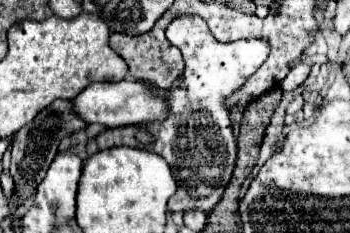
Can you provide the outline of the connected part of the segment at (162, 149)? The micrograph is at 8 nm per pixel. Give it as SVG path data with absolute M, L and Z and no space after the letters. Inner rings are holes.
M179 16L167 26L167 40L183 52L185 70L181 78L175 80L167 104L167 118L163 122L141 124L139 126L121 126L101 132L95 140L99 150L111 146L137 146L135 134L147 130L155 136L151 150L167 160L171 172L179 184L179 192L169 200L171 212L183 212L187 208L201 208L209 212L225 192L225 186L231 180L231 172L237 158L237 142L233 136L231 112L225 100L239 90L245 80L259 70L259 66L269 56L269 44L263 38L249 38L221 44L213 38L207 24L201 16Z

